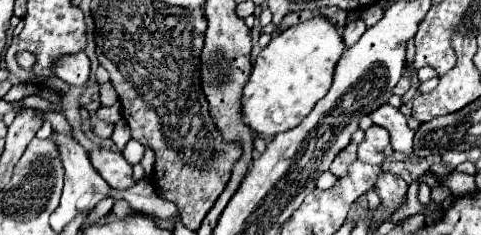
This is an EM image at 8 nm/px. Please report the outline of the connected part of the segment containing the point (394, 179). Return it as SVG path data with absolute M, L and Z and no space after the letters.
M381 172L377 182L375 182L375 192L381 198L381 204L385 206L383 216L393 214L403 202L405 202L405 194L407 194L407 184L403 178L391 174L391 172Z

